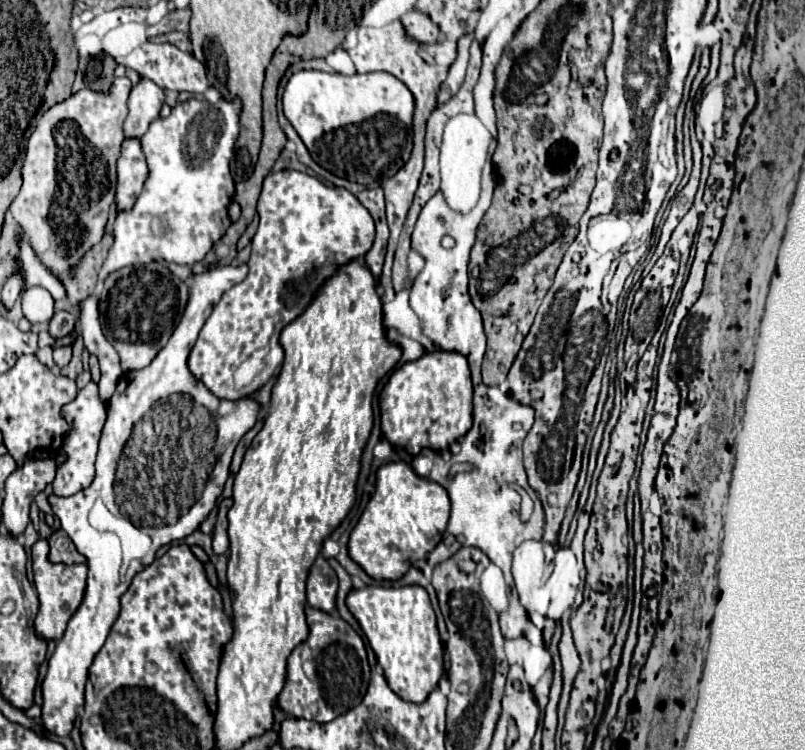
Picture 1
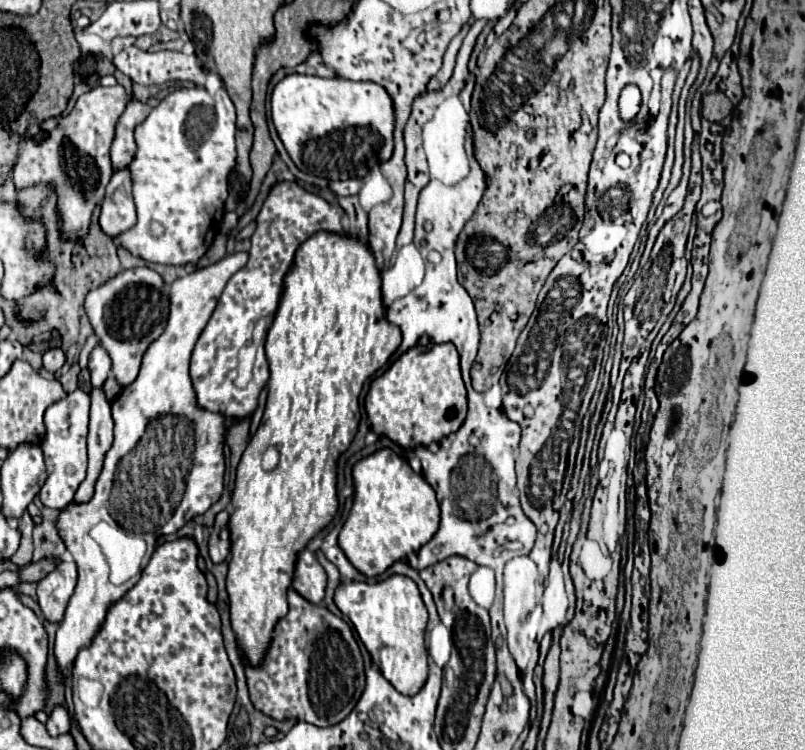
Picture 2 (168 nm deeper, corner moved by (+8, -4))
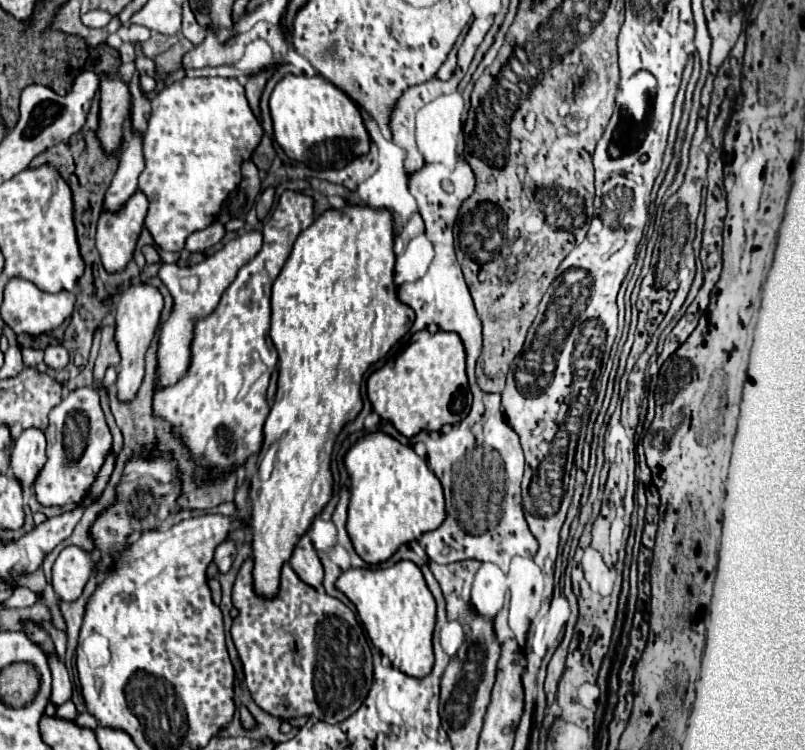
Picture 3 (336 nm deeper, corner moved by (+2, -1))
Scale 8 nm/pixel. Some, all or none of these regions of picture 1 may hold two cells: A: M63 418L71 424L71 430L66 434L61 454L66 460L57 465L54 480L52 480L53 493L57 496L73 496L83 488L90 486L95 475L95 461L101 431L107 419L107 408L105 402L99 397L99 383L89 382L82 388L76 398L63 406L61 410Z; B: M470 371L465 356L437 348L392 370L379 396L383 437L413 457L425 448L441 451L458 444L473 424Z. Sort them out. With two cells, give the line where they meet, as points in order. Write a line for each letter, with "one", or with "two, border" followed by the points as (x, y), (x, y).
A: one
B: one

